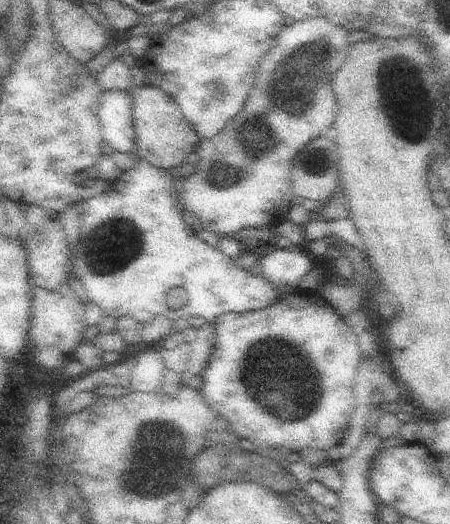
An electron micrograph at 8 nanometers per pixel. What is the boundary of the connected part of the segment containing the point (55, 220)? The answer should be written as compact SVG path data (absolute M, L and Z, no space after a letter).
M27 207L19 232L27 251L32 283L45 290L58 291L67 283L72 268L69 245L59 215L41 207Z

